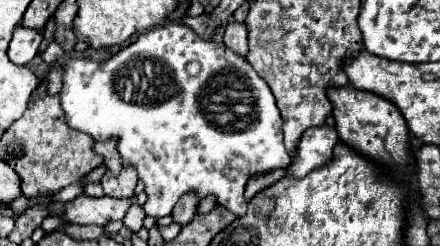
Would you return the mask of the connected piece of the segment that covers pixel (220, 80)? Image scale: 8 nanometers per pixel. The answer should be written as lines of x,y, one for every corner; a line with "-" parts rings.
168,22
166,26
156,26
150,32
140,34
140,38
134,44
126,46
124,50
120,50
116,56
112,56
104,64
98,64
92,60
70,60
70,62
66,62
64,64
64,86
60,92
60,100
62,100
62,108
66,112
66,120
68,120
70,128
86,132
86,134
94,136
94,140
108,140
112,136
118,138
118,152
120,152
122,160
126,160
126,164
136,166
140,180
146,184
148,200
144,204
144,212
148,216
154,216
154,218
162,218
162,216
170,214
174,204
178,202
178,198
190,190
196,192
198,198
204,198
206,194
214,194
218,204
226,206
236,216
242,216
246,212
244,186
246,186
248,178
252,174
270,172
276,168
286,168
290,164
290,154
286,152
284,142
282,142
282,116
278,112
276,100
274,100
268,84
264,84
264,80
254,72
254,68
248,64
248,60
236,56
226,46
214,46
212,42
202,40
186,24

